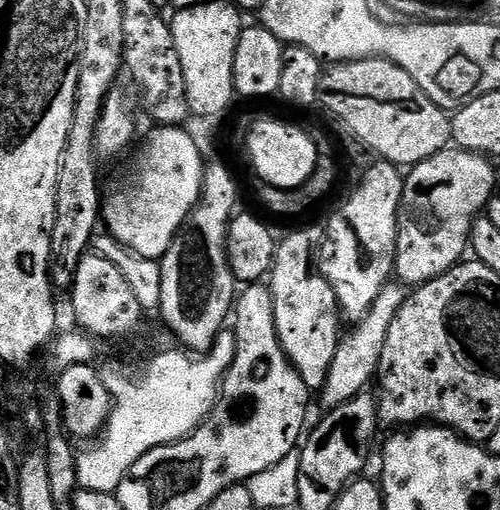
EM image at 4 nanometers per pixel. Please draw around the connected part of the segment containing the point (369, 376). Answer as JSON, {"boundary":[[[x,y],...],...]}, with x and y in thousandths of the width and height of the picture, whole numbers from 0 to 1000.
{"boundary":[[[778,553],[758,576],[754,588],[730,616],[730,624],[708,629],[700,637],[702,653],[688,657],[678,669],[674,686],[666,694],[666,710],[658,718],[654,747],[646,753],[642,775],[646,775],[648,802],[660,804],[698,788],[716,769],[736,759],[734,751],[752,743],[758,727],[758,704],[762,686],[770,678],[770,663],[778,655],[778,639],[786,624],[802,608],[812,592],[818,573],[804,555]]]}

